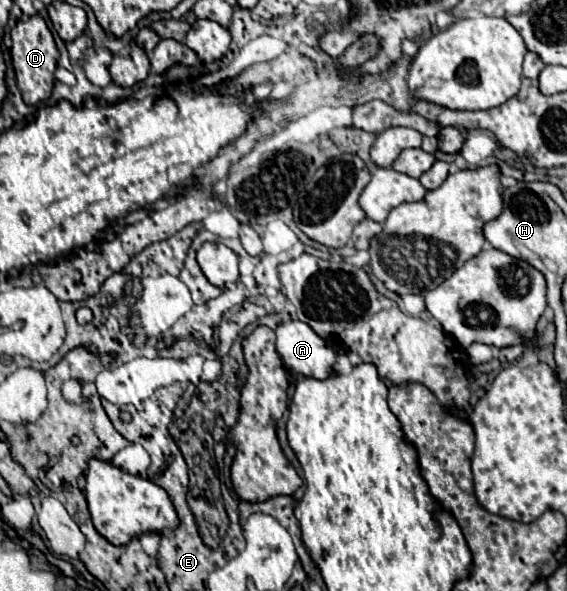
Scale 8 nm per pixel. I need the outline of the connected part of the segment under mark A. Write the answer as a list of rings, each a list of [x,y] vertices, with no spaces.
[[[288,322],[276,328],[276,350],[294,374],[324,380],[336,366],[336,352],[304,322]]]

